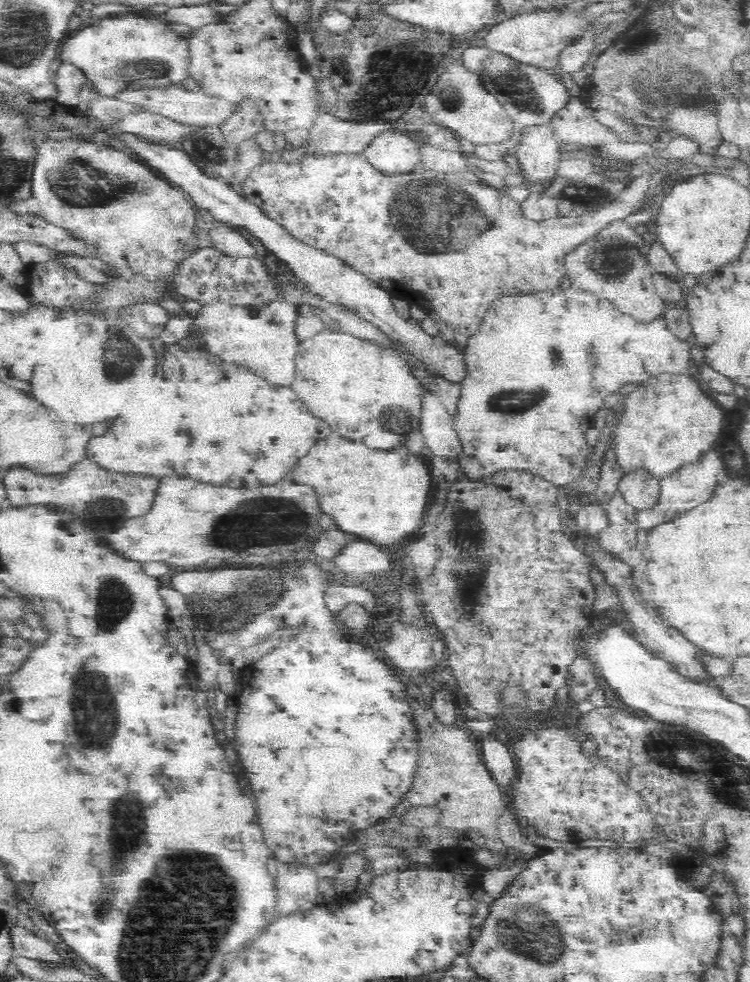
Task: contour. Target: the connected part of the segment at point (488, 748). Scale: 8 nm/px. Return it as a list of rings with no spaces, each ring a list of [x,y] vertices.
[[[492,736],[482,737],[480,752],[492,779],[500,786],[510,784],[514,778],[514,762],[506,746]]]

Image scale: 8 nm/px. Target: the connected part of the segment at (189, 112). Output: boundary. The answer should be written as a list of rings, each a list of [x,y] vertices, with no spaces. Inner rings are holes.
[[[191,84],[174,85],[167,89],[146,89],[141,91],[132,91],[128,88],[120,91],[114,98],[138,109],[142,108],[165,118],[198,127],[220,126],[228,121],[235,111],[235,105],[230,100],[210,96],[204,90]]]

